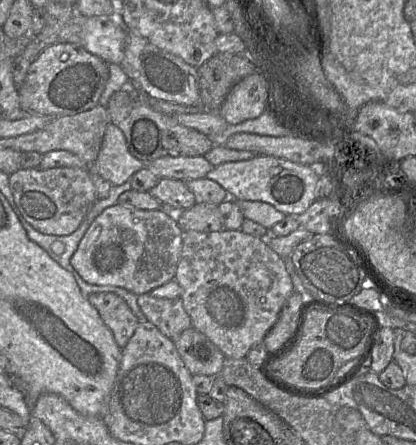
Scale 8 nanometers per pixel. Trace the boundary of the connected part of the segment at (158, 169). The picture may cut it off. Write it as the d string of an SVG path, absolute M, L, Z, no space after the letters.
M204 156L160 157L145 164L159 179L177 179L182 181L206 178L214 167Z

